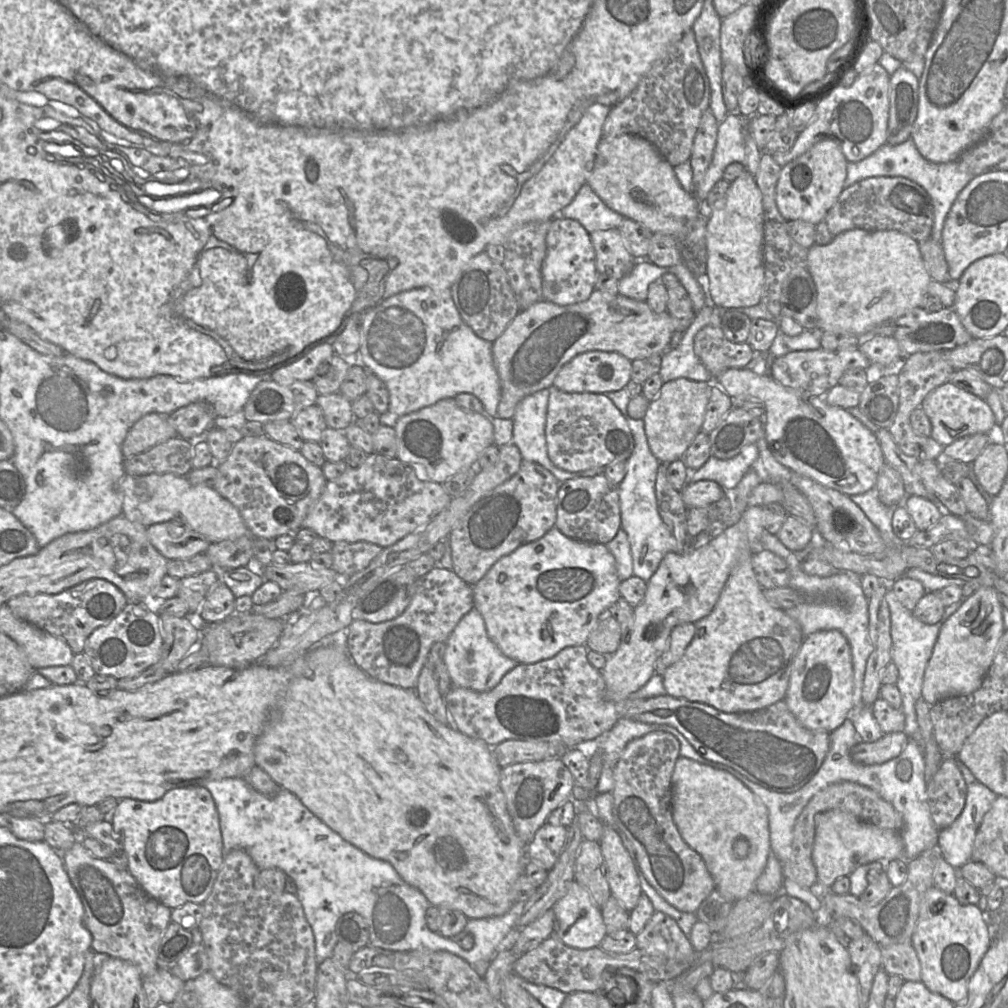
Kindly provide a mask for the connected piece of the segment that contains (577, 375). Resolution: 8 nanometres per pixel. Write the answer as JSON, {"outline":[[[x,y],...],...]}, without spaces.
{"outline":[[[588,351],[566,363],[554,379],[553,387],[568,393],[608,393],[624,389],[631,381],[632,361],[616,352]]]}

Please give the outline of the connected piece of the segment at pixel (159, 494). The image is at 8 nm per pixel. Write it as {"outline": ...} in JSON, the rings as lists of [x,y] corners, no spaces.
{"outline":[[[125,474],[120,483],[123,492],[122,515],[144,527],[177,521],[203,535],[210,543],[236,540],[249,535],[237,508],[212,487],[193,485],[185,476],[175,474]]]}

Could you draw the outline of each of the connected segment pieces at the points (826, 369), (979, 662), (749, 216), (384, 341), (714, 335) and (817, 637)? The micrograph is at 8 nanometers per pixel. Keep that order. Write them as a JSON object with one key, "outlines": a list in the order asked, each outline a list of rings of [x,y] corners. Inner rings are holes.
{"outlines":[[[[858,349],[840,351],[817,350],[790,351],[776,357],[770,365],[768,374],[782,386],[795,391],[803,398],[824,397],[826,393],[839,384],[842,374],[850,368],[866,370],[869,359]]],[[[981,586],[940,628],[925,669],[922,698],[929,704],[936,704],[946,697],[967,695],[976,691],[993,663],[1004,631],[1003,605],[996,591],[989,586]]],[[[747,170],[731,182],[723,208],[714,209],[706,226],[707,266],[703,292],[720,309],[738,309],[761,302],[765,282],[763,265],[764,216],[762,194]]],[[[418,287],[405,291],[398,292],[382,302],[366,309],[362,314],[362,329],[361,329],[361,345],[359,352],[361,354],[362,366],[368,372],[374,373],[380,380],[382,380],[388,388],[390,394],[390,402],[388,410],[380,414],[379,419],[381,425],[393,427],[396,425],[397,420],[409,413],[418,411],[422,408],[431,406],[439,400],[445,398],[454,398],[460,393],[470,393],[475,395],[482,403],[484,413],[488,417],[497,417],[497,408],[500,401],[501,388],[499,376],[492,357],[492,343],[486,341],[479,336],[464,322],[459,314],[454,303],[451,289],[445,288],[431,288],[431,287]]],[[[707,325],[694,338],[694,352],[713,379],[731,368],[741,369],[756,362],[756,353],[747,343],[730,342],[719,326]]],[[[821,630],[805,637],[796,654],[784,698],[790,711],[806,728],[832,732],[846,719],[853,705],[854,671],[847,638],[839,630]]]]}

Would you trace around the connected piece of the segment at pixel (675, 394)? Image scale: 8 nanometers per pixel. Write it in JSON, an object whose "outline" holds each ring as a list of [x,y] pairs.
{"outline":[[[678,378],[663,384],[657,398],[649,402],[643,418],[648,446],[661,462],[680,460],[684,452],[701,431],[712,383]]]}

